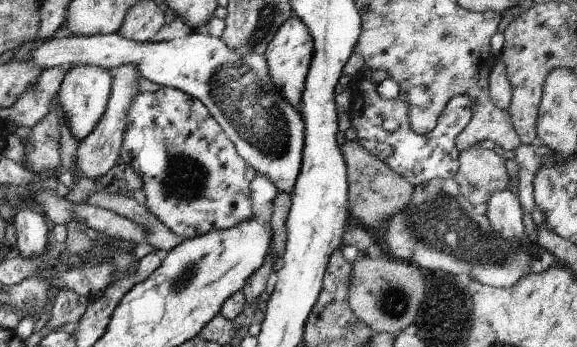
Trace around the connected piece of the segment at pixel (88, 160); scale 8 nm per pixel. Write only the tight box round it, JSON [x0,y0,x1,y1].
[75,64,139,180]

